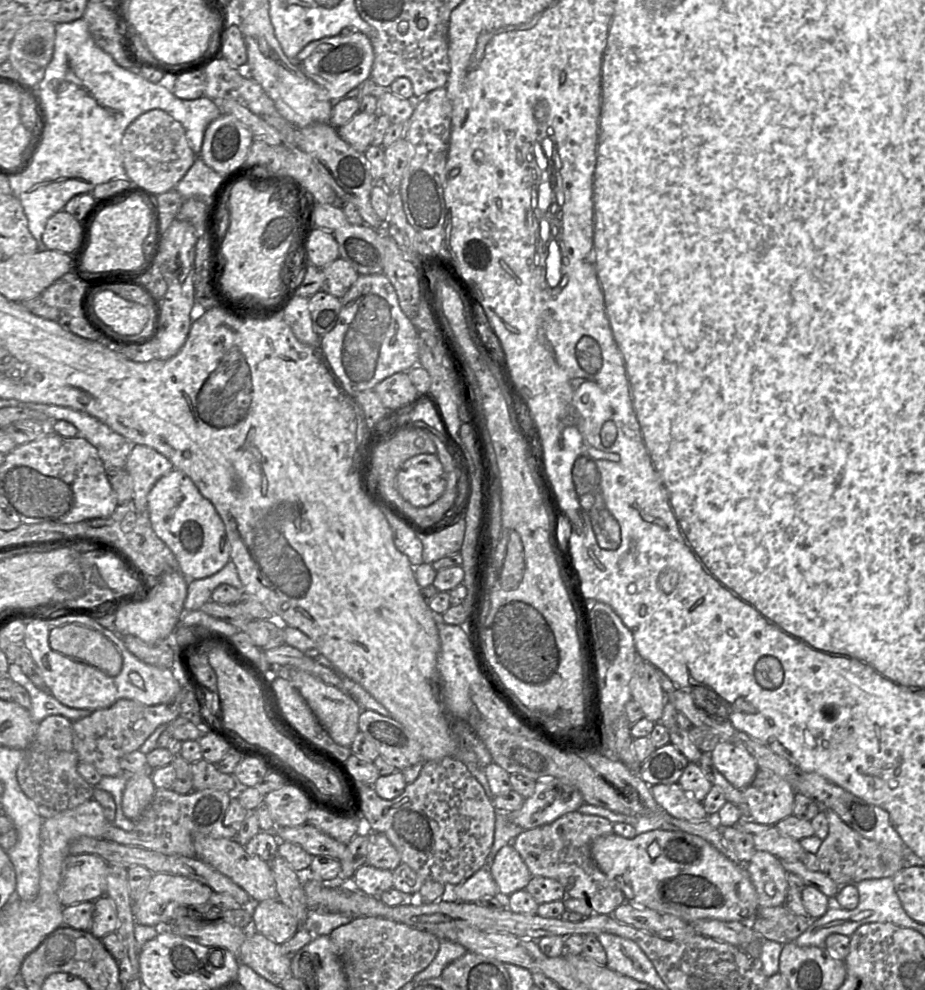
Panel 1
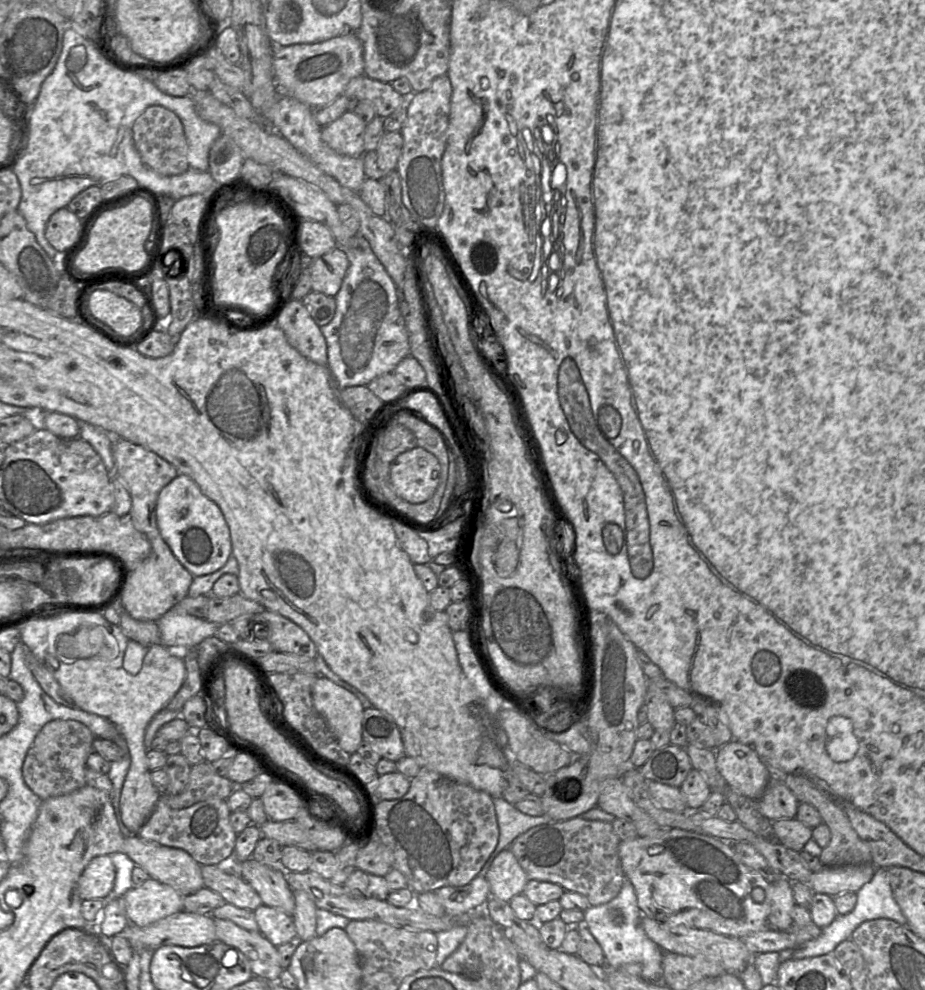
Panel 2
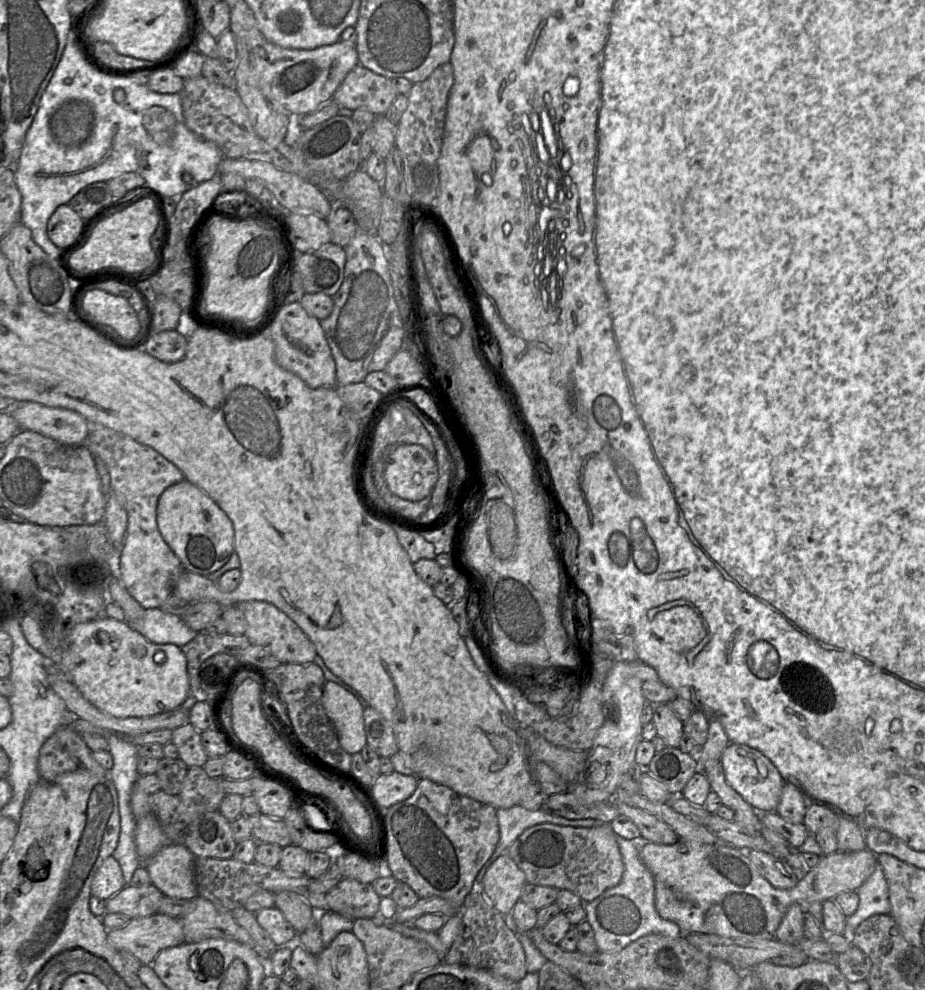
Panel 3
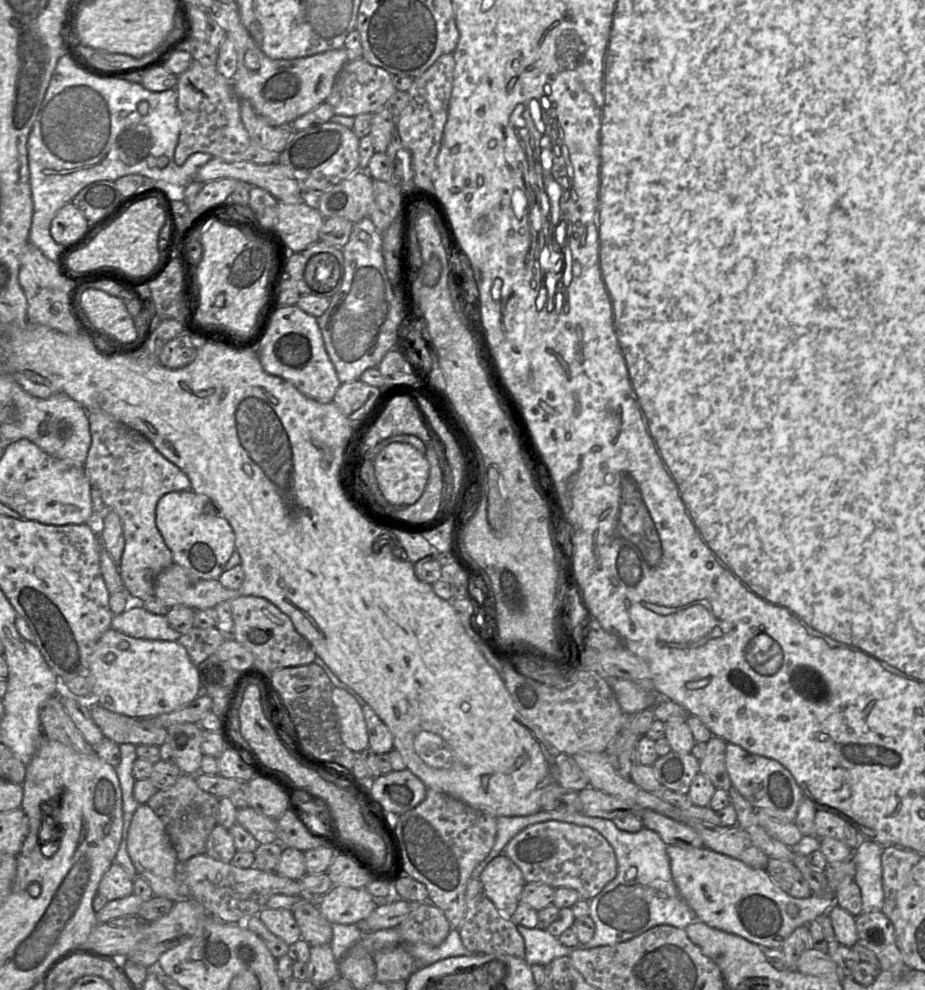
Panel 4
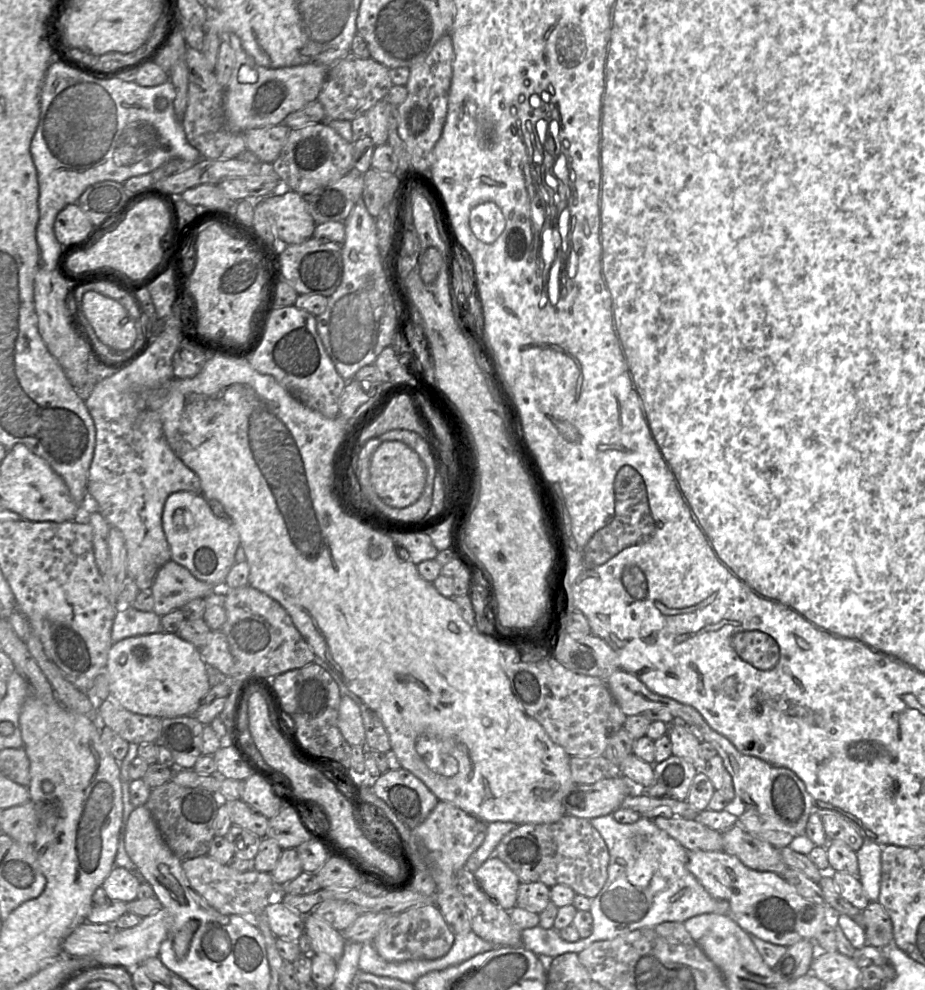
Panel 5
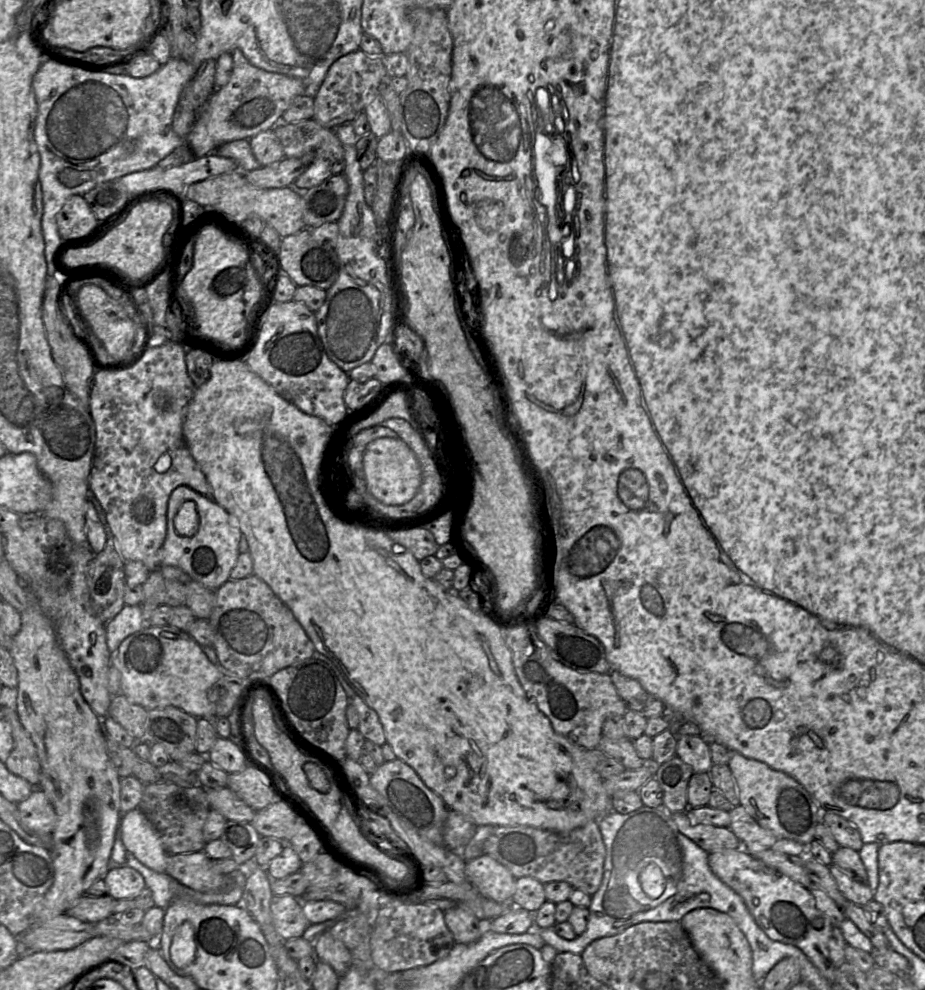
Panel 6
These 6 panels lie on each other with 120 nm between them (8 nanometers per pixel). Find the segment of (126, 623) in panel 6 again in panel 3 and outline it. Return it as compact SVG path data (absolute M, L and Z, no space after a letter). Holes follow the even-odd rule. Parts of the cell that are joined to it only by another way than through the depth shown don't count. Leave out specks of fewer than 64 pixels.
M160 608L144 609L140 619L128 624L152 643L178 647L184 646L198 633L189 628L180 616L165 613Z

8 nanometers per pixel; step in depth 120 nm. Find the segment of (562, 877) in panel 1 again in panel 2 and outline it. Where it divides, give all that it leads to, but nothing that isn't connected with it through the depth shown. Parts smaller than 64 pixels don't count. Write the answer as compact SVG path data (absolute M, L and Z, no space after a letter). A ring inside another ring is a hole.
M574 817L533 827L518 836L509 849L529 880L558 884L584 896L589 906L598 906L614 899L626 880L618 853L620 842L610 822Z

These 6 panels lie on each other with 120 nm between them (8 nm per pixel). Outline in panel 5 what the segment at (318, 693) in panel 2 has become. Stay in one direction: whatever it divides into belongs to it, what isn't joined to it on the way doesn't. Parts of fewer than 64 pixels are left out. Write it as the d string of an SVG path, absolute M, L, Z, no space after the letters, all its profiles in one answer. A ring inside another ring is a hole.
M345 695L340 699L338 728L349 745L365 745L365 731L360 708Z

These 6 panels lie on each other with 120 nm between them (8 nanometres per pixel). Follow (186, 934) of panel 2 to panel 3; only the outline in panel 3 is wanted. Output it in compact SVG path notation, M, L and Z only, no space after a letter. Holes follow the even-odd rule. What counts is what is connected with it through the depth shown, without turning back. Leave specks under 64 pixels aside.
M160 913L147 917L132 918L121 928L108 930L107 937L116 950L130 952L142 965L151 965L159 952L185 942L181 918Z

